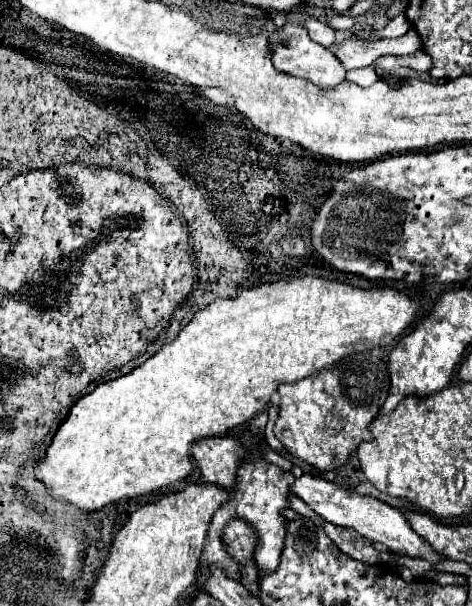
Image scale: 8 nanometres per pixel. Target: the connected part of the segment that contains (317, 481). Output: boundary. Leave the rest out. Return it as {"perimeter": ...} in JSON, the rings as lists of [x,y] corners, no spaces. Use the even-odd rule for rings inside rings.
{"perimeter":[[[304,474],[302,478],[296,478],[296,482],[292,484],[290,490],[298,498],[302,498],[324,520],[328,520],[332,524],[338,524],[338,526],[354,528],[358,534],[362,534],[370,542],[380,542],[394,554],[410,556],[410,558],[426,558],[432,564],[438,564],[442,560],[442,556],[428,542],[424,542],[422,536],[418,536],[414,532],[414,528],[408,524],[406,516],[398,508],[392,508],[392,506],[384,504],[382,500],[378,500],[374,496],[362,496],[356,490],[338,486],[334,482],[328,482],[320,476],[310,476],[310,474]]]}

